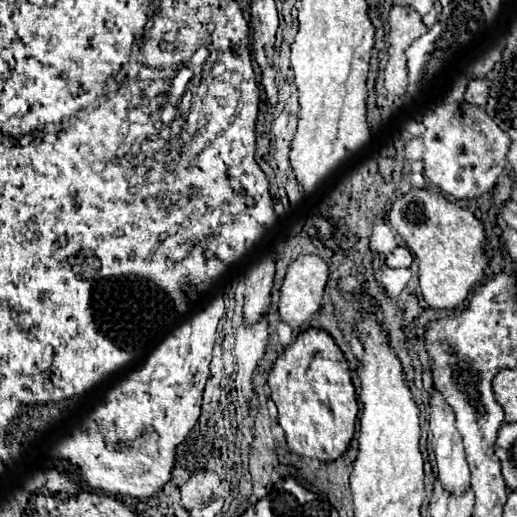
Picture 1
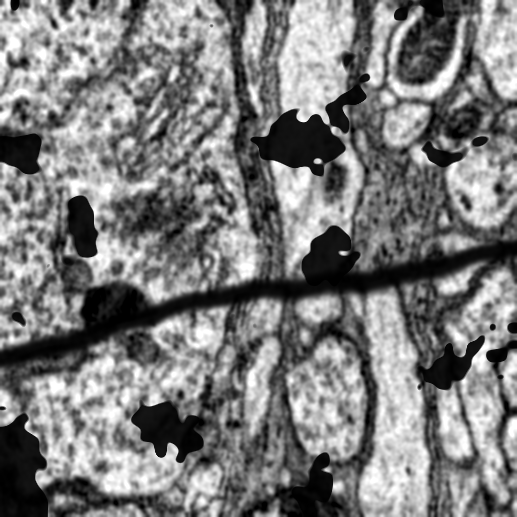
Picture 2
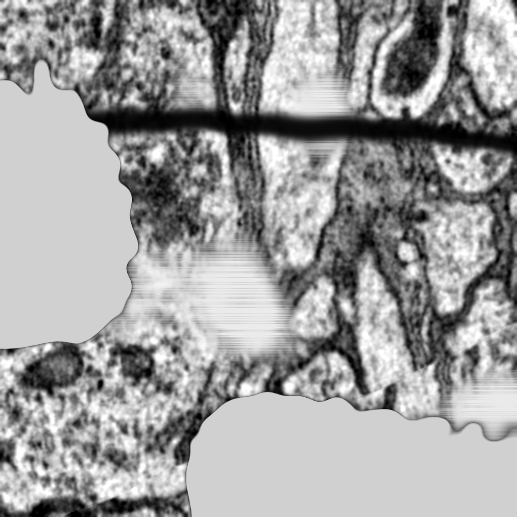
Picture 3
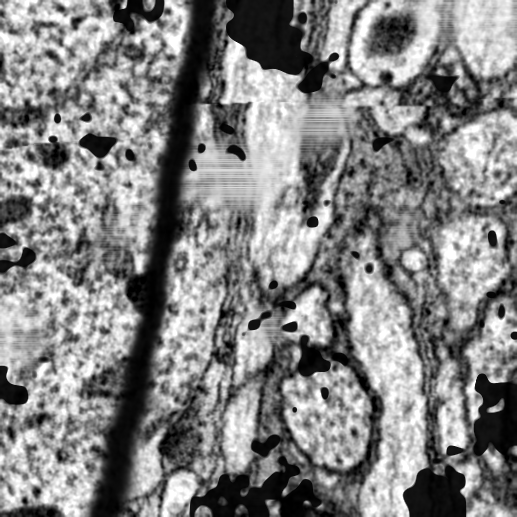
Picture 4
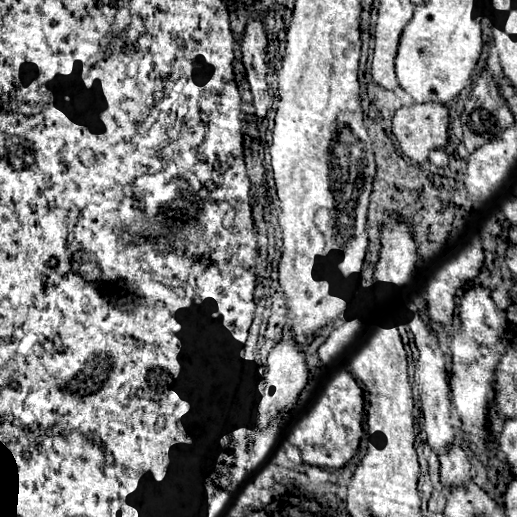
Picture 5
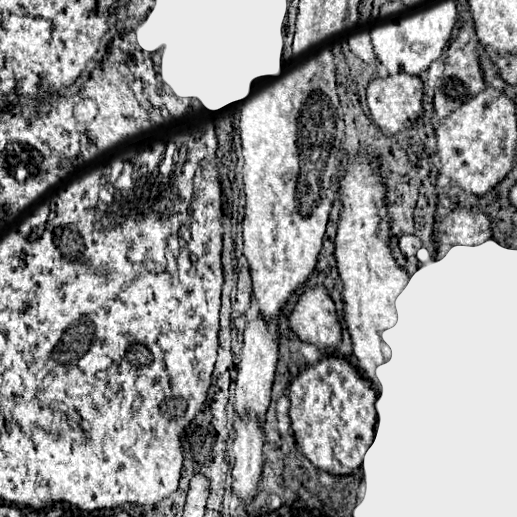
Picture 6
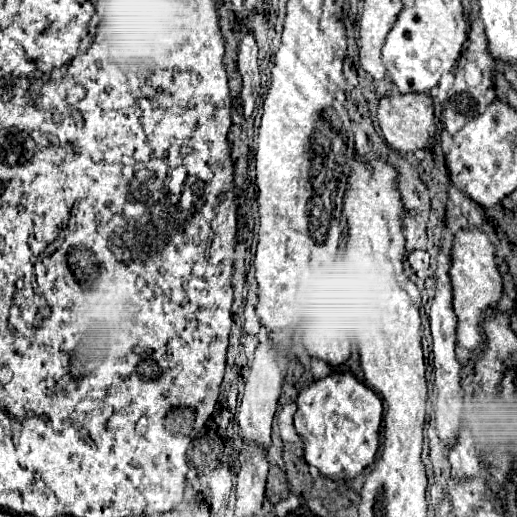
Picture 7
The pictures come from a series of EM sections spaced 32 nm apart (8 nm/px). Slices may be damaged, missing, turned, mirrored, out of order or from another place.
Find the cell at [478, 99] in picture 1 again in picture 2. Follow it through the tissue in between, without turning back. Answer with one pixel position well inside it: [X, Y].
[508, 121]

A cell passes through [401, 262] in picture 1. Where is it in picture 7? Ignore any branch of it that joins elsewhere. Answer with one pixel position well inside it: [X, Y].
[419, 260]

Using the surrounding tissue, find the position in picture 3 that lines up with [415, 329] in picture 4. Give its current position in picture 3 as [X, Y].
[407, 320]

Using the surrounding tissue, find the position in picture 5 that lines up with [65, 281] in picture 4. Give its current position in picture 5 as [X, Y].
[32, 283]

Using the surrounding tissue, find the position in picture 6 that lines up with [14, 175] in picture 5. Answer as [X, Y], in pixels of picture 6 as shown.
[18, 187]

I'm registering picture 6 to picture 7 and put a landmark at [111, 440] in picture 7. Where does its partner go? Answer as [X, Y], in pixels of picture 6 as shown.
[103, 426]

